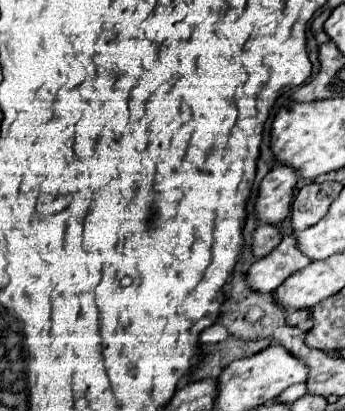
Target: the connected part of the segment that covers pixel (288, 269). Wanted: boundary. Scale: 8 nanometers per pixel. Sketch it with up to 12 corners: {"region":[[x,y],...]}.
{"region":[[289,234],[269,256],[253,262],[247,282],[273,292],[311,260]]}

